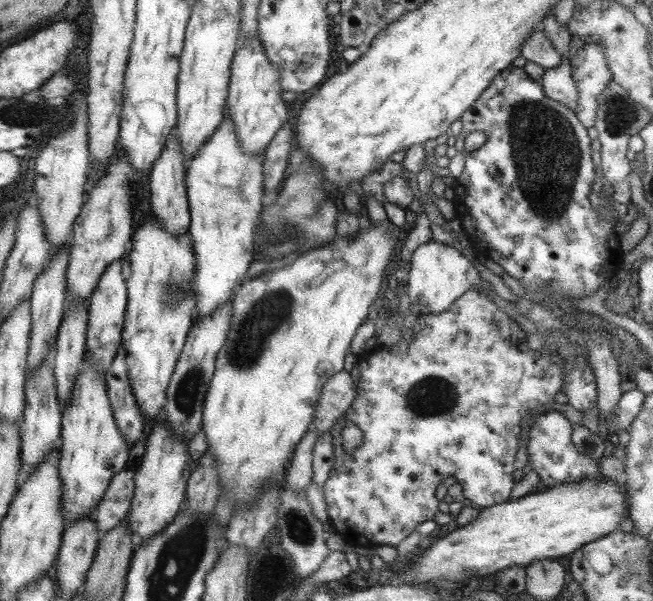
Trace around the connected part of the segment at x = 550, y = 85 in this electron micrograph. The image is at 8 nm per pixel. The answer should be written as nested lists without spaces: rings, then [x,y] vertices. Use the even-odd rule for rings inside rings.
[[[561,59],[557,67],[544,69],[539,78],[542,94],[575,112],[577,109],[577,88],[571,78],[571,67],[568,59]]]

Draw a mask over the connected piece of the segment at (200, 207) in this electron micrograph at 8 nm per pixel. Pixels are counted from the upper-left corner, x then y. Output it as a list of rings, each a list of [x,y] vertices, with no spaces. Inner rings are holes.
[[[227,104],[223,106],[221,122],[213,130],[213,134],[205,140],[201,146],[197,146],[197,152],[187,162],[184,185],[188,202],[190,220],[188,226],[191,236],[191,248],[195,254],[195,272],[193,273],[193,300],[195,300],[195,312],[197,320],[203,316],[209,316],[219,304],[229,300],[231,288],[240,284],[246,277],[249,265],[253,262],[253,232],[259,222],[259,215],[263,203],[267,201],[265,188],[263,188],[263,154],[251,156],[249,152],[241,150],[237,143],[233,128],[233,122],[227,112]]]

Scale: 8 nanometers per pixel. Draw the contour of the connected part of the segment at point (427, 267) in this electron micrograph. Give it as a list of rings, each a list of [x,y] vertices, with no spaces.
[[[427,241],[415,248],[409,261],[407,282],[408,312],[414,315],[433,315],[443,312],[467,290],[479,291],[489,283],[481,277],[473,265],[455,248],[439,241]]]

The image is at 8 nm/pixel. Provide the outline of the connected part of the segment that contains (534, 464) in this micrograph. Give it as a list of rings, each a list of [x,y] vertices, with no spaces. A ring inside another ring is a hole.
[[[549,411],[537,414],[528,430],[527,461],[547,489],[563,483],[577,483],[583,479],[603,479],[596,460],[590,460],[575,449],[571,442],[571,425],[561,412]]]

